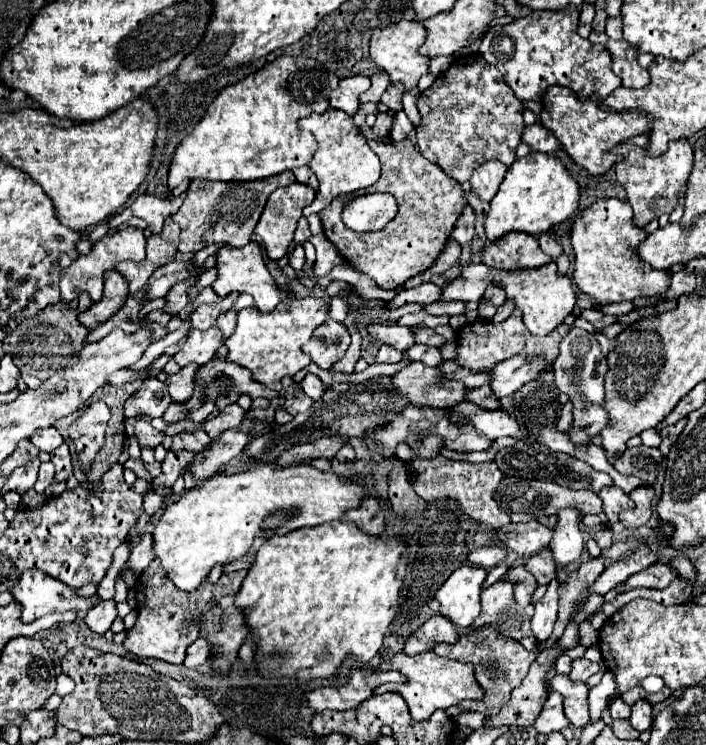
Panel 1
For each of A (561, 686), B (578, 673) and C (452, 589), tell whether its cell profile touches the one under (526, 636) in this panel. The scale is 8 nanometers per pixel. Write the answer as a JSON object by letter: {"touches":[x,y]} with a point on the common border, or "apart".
{"A":"apart","B":"apart","C":{"touches":[480,609]}}

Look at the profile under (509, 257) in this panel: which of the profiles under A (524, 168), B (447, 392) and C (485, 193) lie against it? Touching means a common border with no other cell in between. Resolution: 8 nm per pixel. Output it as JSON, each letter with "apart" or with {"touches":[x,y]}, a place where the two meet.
{"A":{"touches":[513,231]},"B":"apart","C":"apart"}

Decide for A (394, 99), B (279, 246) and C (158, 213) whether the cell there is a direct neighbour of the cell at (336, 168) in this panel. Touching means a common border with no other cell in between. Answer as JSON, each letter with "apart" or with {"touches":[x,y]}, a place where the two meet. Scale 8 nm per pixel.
{"A":"apart","B":{"touches":[308,204]},"C":"apart"}

